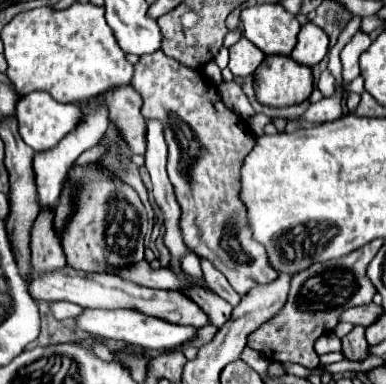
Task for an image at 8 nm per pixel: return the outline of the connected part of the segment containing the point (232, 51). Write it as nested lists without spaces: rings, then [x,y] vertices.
[[[241,37],[233,47],[229,47],[229,69],[235,77],[253,75],[253,71],[261,65],[263,59],[265,53],[245,37]]]

